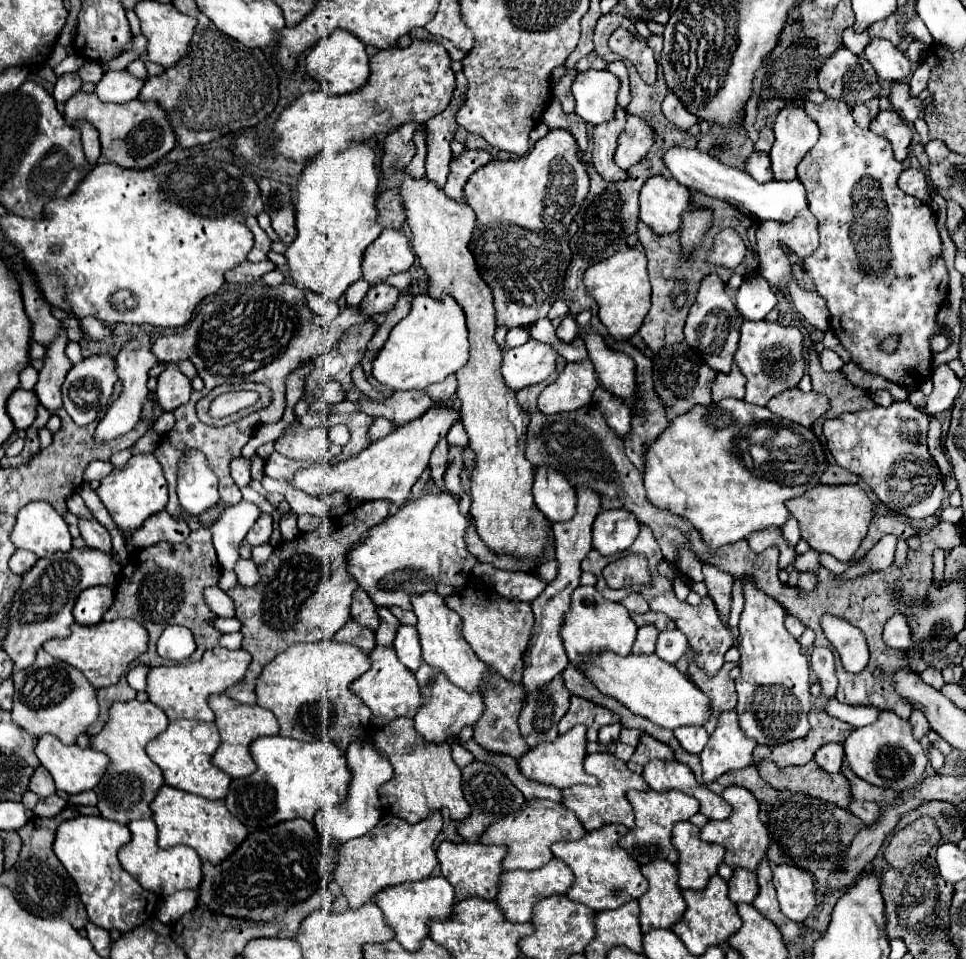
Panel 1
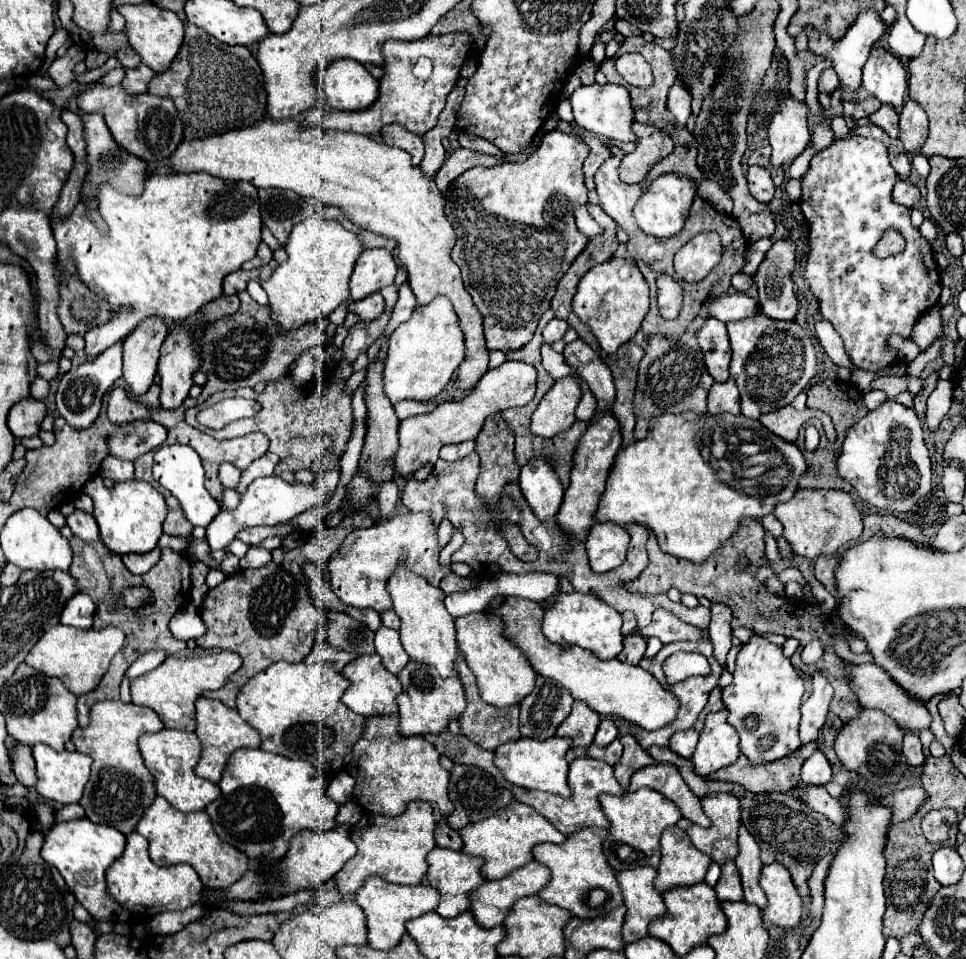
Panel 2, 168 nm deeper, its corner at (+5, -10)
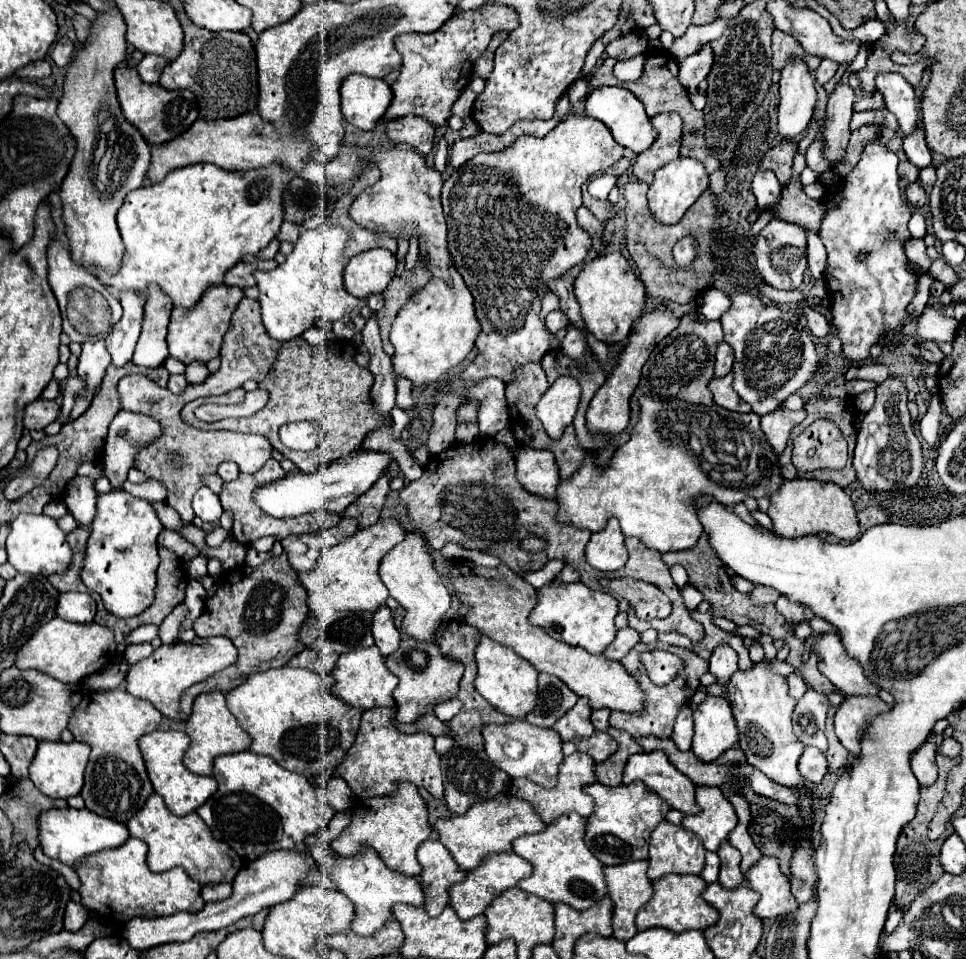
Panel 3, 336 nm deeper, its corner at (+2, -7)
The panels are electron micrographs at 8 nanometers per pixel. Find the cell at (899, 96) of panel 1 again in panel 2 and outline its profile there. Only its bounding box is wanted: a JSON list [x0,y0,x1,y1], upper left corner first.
[869,105,899,139]

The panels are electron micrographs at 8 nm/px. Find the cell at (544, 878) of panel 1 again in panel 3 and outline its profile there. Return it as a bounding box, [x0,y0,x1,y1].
[450,852,534,920]

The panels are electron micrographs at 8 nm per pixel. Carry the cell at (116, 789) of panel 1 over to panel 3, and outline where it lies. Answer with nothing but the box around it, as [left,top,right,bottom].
[68,688,162,824]

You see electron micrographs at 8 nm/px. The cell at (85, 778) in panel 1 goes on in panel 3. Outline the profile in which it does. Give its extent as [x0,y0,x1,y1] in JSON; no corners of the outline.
[30,742,90,798]

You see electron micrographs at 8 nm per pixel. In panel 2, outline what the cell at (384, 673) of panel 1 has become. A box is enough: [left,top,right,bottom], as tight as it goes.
[341,653,401,717]

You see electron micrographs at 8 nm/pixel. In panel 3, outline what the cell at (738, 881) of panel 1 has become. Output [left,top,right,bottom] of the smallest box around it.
[718,842,744,888]

